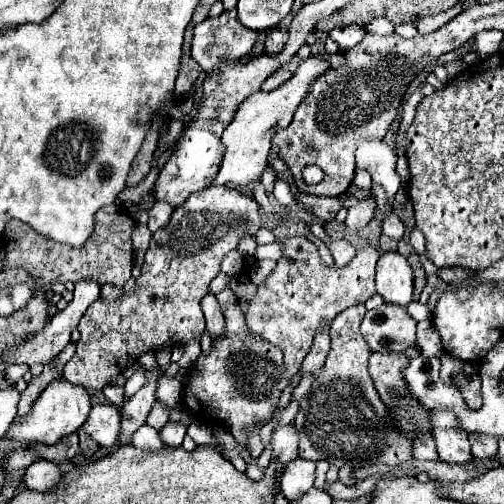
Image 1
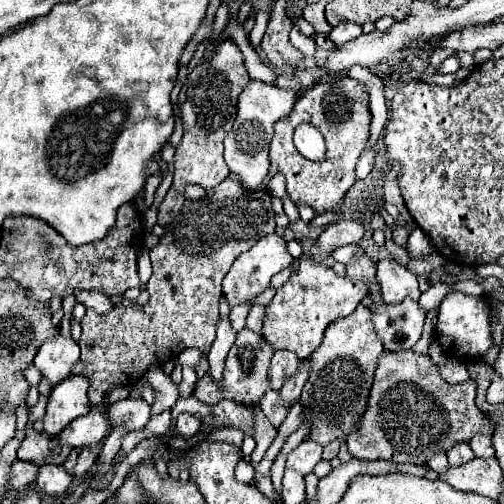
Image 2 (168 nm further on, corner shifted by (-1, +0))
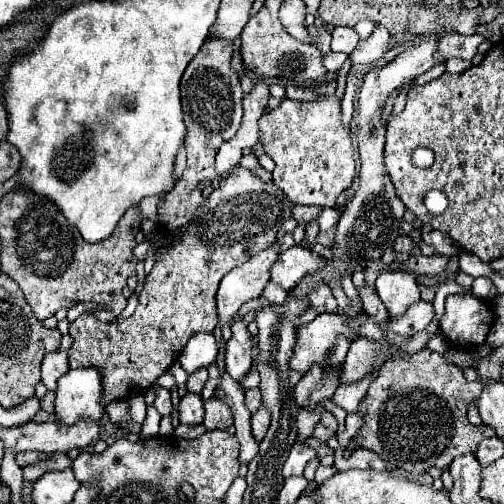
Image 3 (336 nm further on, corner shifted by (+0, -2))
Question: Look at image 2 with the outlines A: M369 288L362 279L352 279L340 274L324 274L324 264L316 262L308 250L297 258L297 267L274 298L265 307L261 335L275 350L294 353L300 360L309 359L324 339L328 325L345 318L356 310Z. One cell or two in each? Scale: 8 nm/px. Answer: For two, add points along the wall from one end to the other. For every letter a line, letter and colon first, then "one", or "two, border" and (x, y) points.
A: one

